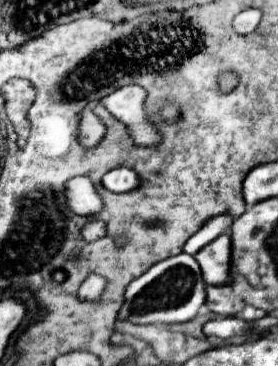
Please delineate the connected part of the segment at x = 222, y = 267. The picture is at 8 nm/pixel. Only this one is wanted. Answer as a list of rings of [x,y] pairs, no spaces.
[[[222,234],[208,246],[204,246],[194,256],[202,268],[204,282],[208,286],[228,284],[230,282],[230,260],[232,260],[232,244],[230,236]]]

